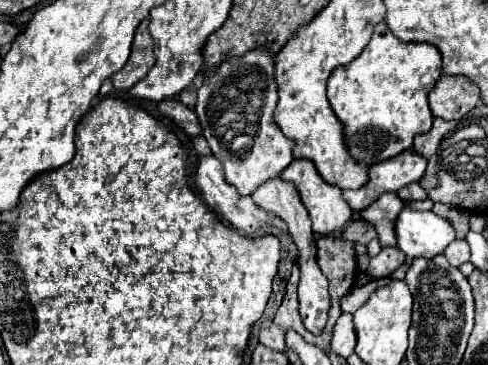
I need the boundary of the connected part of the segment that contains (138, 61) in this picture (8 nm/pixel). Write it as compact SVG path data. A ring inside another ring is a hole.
M144 19L136 29L130 59L126 61L126 65L120 71L116 71L112 75L114 89L128 91L130 87L134 87L140 79L144 79L148 75L154 61L156 59L152 53L152 37L148 33L148 19Z

